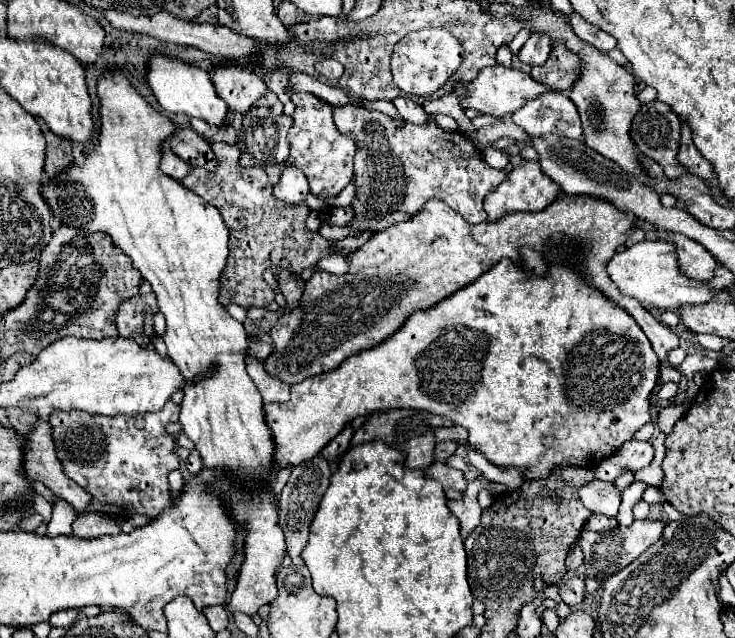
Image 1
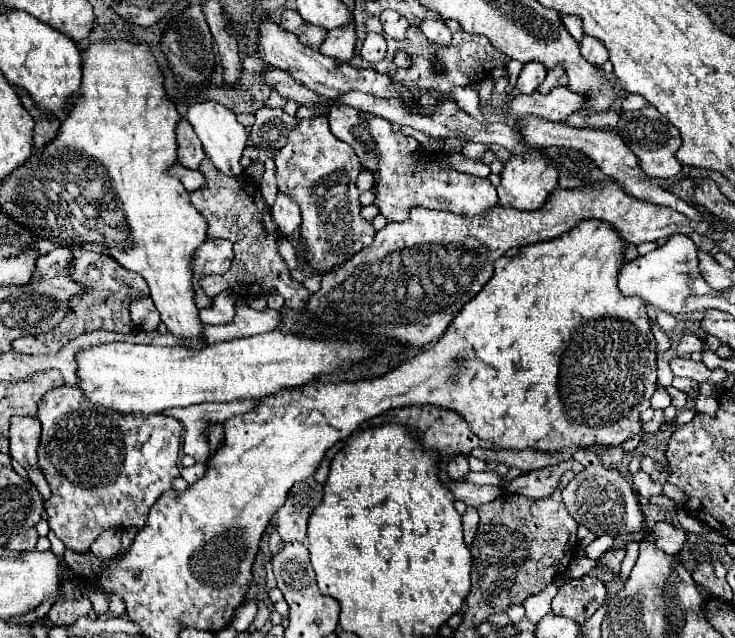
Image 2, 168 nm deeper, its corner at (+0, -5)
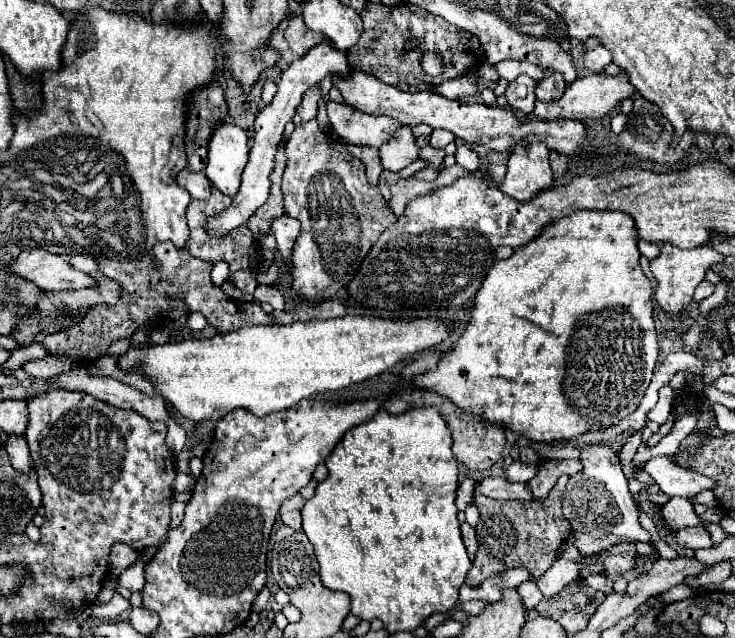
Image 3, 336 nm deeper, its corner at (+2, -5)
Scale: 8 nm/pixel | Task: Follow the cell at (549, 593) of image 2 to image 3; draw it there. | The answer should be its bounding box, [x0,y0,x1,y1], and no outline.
[538,558,578,598]

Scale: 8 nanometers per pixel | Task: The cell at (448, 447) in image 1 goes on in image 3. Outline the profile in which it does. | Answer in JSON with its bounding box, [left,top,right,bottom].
[456,478,476,510]

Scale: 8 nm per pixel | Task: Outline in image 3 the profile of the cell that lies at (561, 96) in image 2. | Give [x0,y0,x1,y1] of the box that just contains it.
[534,74,634,120]

